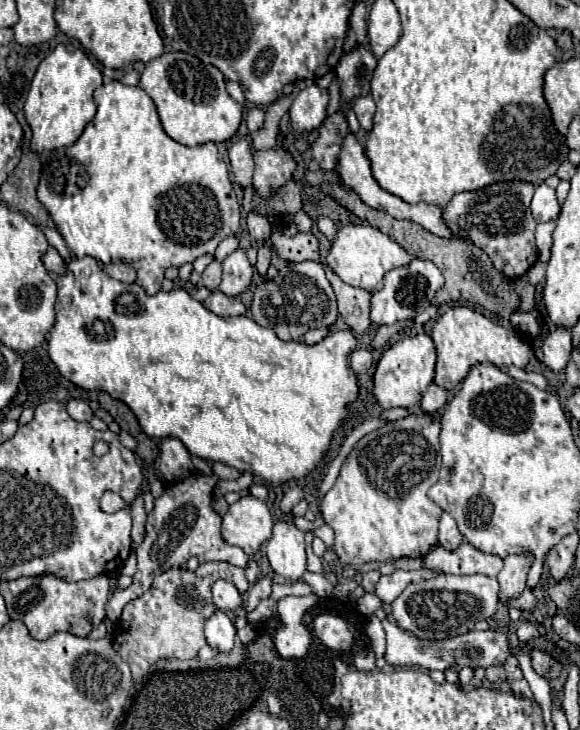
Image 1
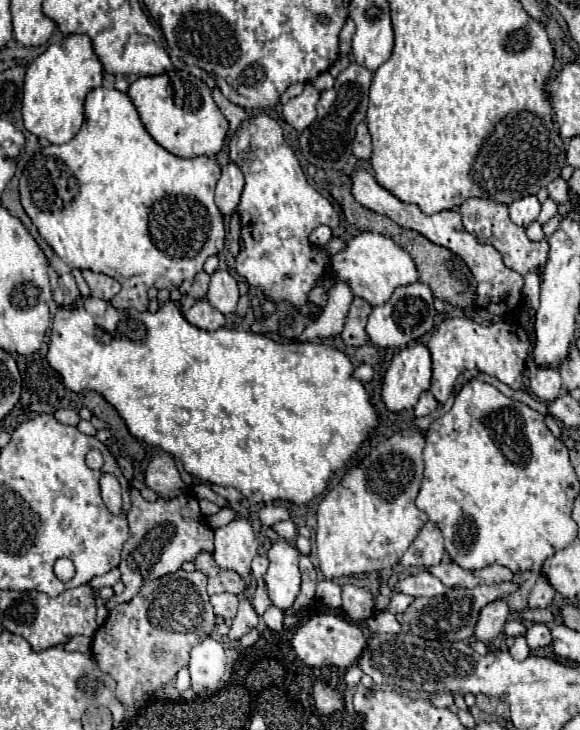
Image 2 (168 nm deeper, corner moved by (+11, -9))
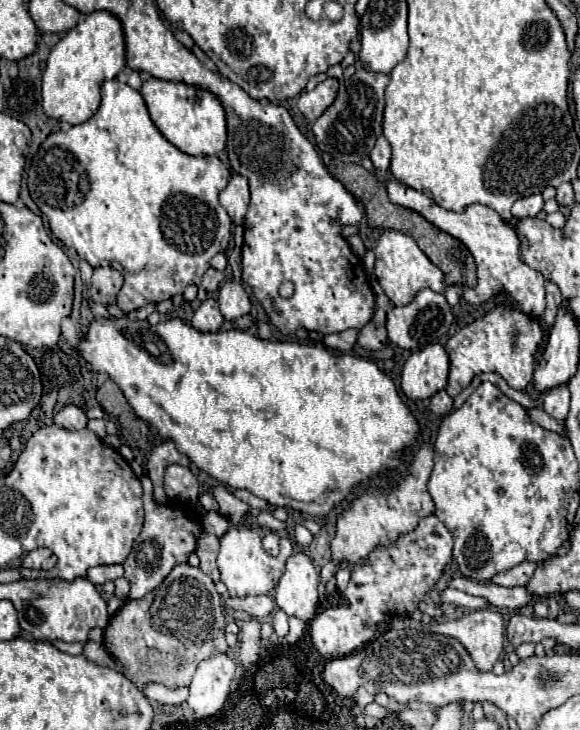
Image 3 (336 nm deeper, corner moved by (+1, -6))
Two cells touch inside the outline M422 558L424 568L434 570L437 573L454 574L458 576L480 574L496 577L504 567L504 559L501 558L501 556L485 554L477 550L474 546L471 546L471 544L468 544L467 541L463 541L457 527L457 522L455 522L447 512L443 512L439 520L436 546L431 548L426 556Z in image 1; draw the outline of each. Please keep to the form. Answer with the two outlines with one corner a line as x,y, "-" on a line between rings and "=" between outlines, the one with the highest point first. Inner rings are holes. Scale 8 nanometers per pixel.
443,512
439,520
436,546
441,546
445,550
455,550
462,541
463,538
458,530
457,522
449,513
=
462,541
455,550
434,546
422,558
424,568
458,576
480,574
496,577
504,567
501,556
480,552
467,541

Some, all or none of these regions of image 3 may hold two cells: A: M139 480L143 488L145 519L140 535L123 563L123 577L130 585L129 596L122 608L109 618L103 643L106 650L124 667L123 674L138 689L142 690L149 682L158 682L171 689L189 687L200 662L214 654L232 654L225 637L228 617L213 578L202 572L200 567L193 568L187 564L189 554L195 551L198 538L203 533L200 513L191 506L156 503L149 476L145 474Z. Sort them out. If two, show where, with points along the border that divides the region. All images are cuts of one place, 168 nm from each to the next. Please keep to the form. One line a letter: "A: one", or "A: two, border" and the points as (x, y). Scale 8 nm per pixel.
A: two, border (186, 563), (177, 564), (165, 576), (160, 585), (154, 587), (142, 597), (128, 599)

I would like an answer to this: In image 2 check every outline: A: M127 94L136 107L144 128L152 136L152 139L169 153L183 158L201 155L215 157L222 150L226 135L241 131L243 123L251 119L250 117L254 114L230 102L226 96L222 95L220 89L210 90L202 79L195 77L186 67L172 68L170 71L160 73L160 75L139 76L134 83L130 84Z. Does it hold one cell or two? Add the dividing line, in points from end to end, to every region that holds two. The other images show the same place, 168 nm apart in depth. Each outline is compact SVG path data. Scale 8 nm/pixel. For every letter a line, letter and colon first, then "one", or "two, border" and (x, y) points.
A: two, border (211, 90), (213, 101), (228, 122), (229, 132)

